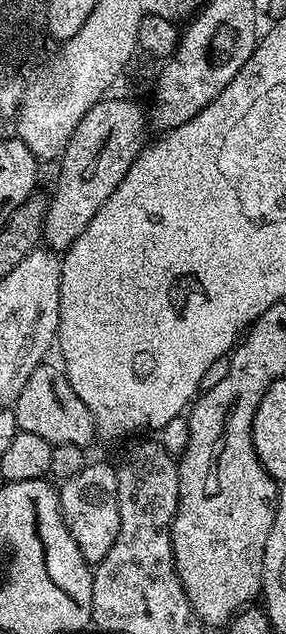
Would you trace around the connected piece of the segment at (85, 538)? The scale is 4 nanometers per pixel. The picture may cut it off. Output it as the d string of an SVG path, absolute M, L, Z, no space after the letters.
M91 461L79 474L61 483L58 503L62 505L62 518L68 532L72 540L76 540L84 560L91 564L104 560L120 532L117 469L106 462Z

